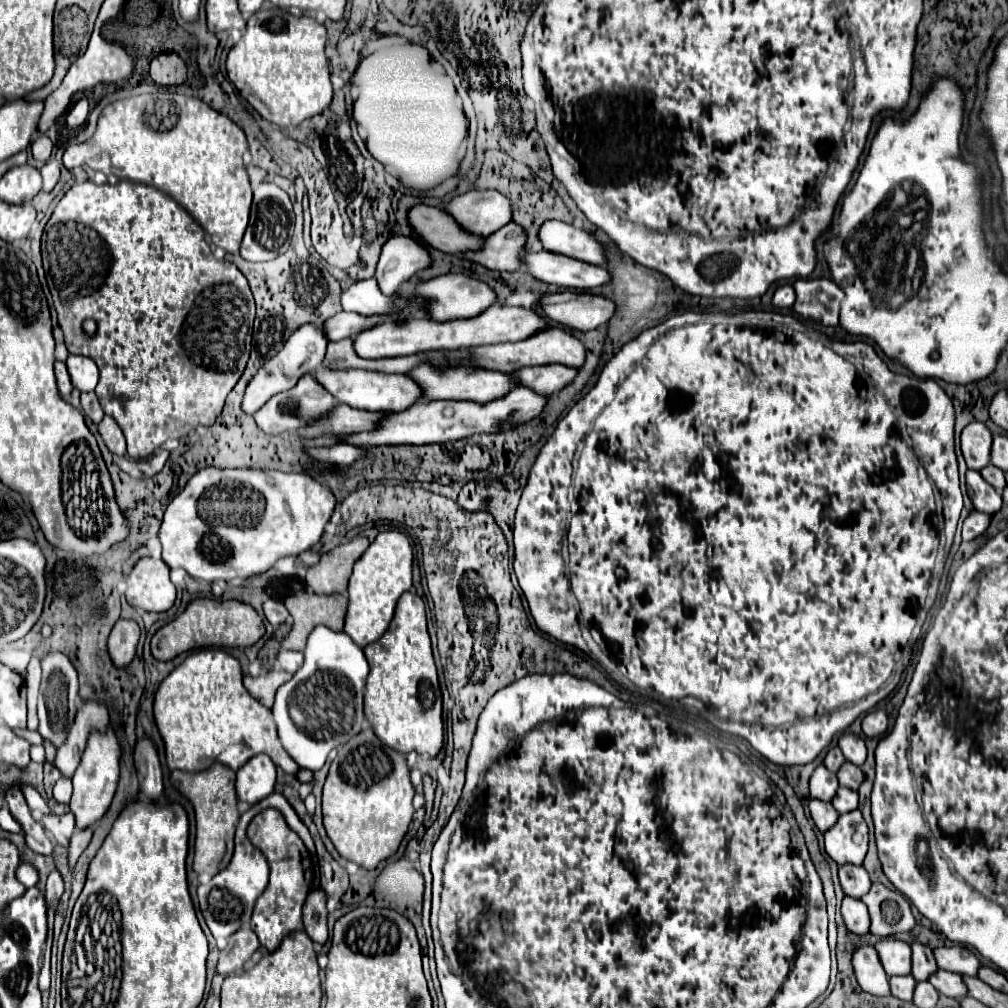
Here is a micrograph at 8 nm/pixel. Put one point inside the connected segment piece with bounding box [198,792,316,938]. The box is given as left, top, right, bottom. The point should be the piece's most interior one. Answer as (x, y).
(226, 901)

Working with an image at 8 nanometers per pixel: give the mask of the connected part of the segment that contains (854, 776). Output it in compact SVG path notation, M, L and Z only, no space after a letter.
M844 762L842 768L838 770L838 780L840 780L840 786L844 788L850 788L850 790L858 790L858 786L862 784L864 780L864 774L858 766L854 766L852 762Z

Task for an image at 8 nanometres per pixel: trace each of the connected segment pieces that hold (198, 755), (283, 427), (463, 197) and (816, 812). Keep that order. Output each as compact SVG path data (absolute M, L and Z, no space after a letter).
M206 648L206 650L196 650L196 652L188 654L186 660L180 666L176 666L162 680L162 684L158 686L156 696L154 696L154 720L156 720L158 732L164 740L168 768L198 772L198 770L208 768L212 762L220 762L220 764L230 766L232 770L238 770L252 756L268 754L274 760L274 764L280 766L284 772L288 772L288 774L298 772L298 766L284 752L284 748L278 740L272 712L266 706L262 706L258 700L254 700L248 694L248 690L244 688L240 662L218 648Z
M306 374L298 380L298 384L294 388L272 396L254 414L254 420L256 420L258 428L264 430L266 434L282 434L282 432L298 430L304 424L312 424L316 420L322 420L328 412L332 412L332 408L334 408L334 396L330 396L330 392L326 392L326 388L322 388L322 384L318 384L314 374Z
M472 190L472 192L460 194L444 206L444 212L450 212L450 216L454 216L458 220L458 224L462 224L462 228L466 228L466 232L474 232L476 236L490 236L492 232L496 232L498 228L502 228L504 224L508 224L512 220L510 200L496 190L482 190L482 192Z
M812 798L808 806L810 806L812 820L814 820L814 824L818 826L820 832L826 832L826 830L830 830L836 824L838 812L834 810L834 806L830 802L822 802L822 800L814 800Z

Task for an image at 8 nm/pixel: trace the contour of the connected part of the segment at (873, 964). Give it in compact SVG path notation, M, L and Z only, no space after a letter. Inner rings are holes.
M866 944L854 950L852 956L852 966L856 972L856 980L862 986L862 990L876 994L876 996L888 996L890 986L888 986L888 976L880 964L880 958L874 950L874 946Z

